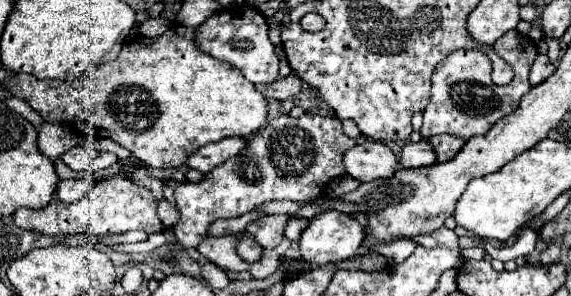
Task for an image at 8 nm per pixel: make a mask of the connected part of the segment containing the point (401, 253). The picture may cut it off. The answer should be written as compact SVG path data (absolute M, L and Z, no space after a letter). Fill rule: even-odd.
M395 239L393 243L381 243L381 247L373 247L373 251L381 253L389 263L403 263L413 251L417 243L409 239Z

